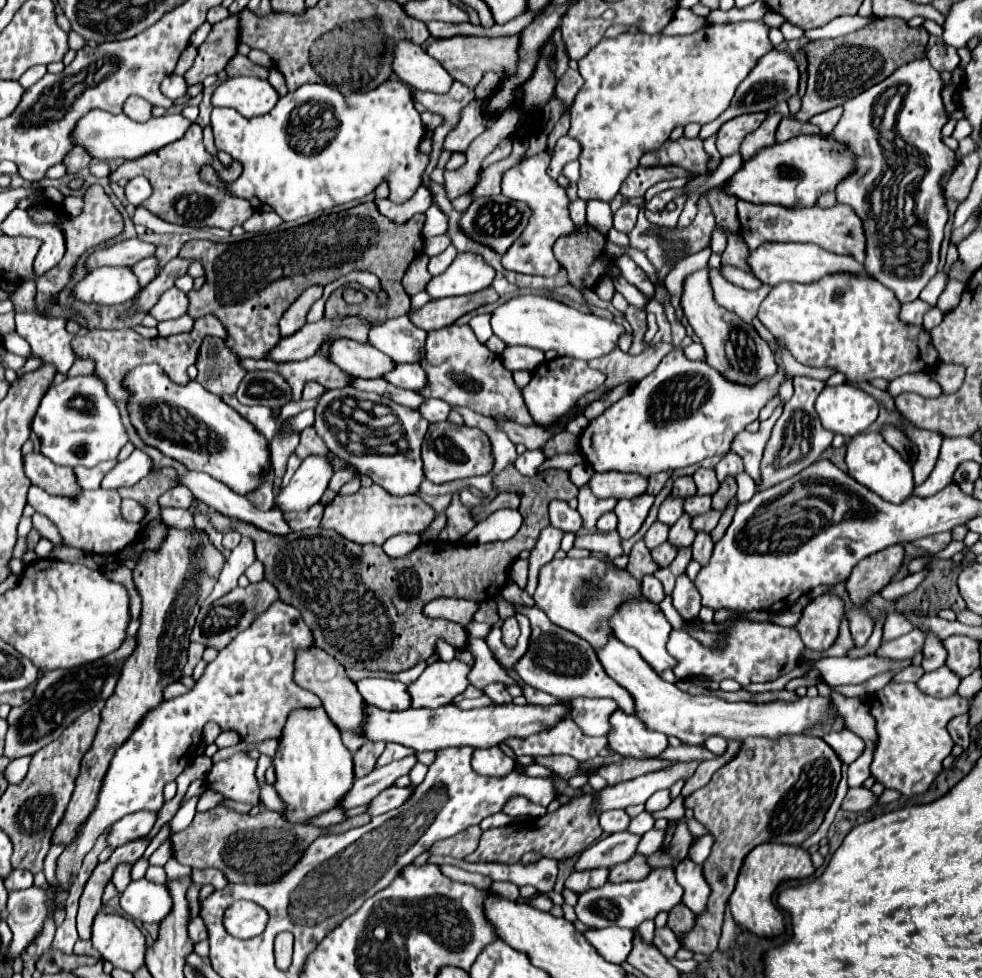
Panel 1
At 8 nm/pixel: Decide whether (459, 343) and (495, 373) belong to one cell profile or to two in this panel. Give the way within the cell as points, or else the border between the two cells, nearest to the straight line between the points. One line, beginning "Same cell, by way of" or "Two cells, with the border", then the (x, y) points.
Same cell, by way of (475, 363)

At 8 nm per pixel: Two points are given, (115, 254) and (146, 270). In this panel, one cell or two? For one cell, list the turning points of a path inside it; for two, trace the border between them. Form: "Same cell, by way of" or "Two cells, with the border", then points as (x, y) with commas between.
Two cells, with the border (131, 266), (135, 265), (136, 263), (139, 263), (142, 259), (145, 259), (146, 257), (153, 256)

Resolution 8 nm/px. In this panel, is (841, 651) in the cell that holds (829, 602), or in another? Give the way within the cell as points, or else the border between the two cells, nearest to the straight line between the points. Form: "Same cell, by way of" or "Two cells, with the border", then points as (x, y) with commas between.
Two cells, with the border (823, 653), (824, 651), (827, 651), (836, 642), (836, 639), (839, 635), (839, 628), (844, 617)

